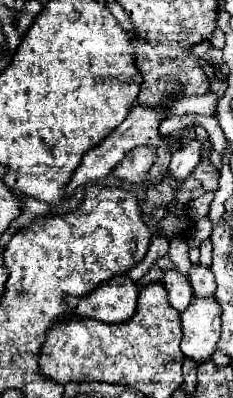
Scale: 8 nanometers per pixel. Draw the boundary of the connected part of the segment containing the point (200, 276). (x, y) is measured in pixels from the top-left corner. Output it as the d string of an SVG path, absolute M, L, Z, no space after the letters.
M193 265L189 273L189 283L197 297L211 297L215 295L215 277L209 267Z

